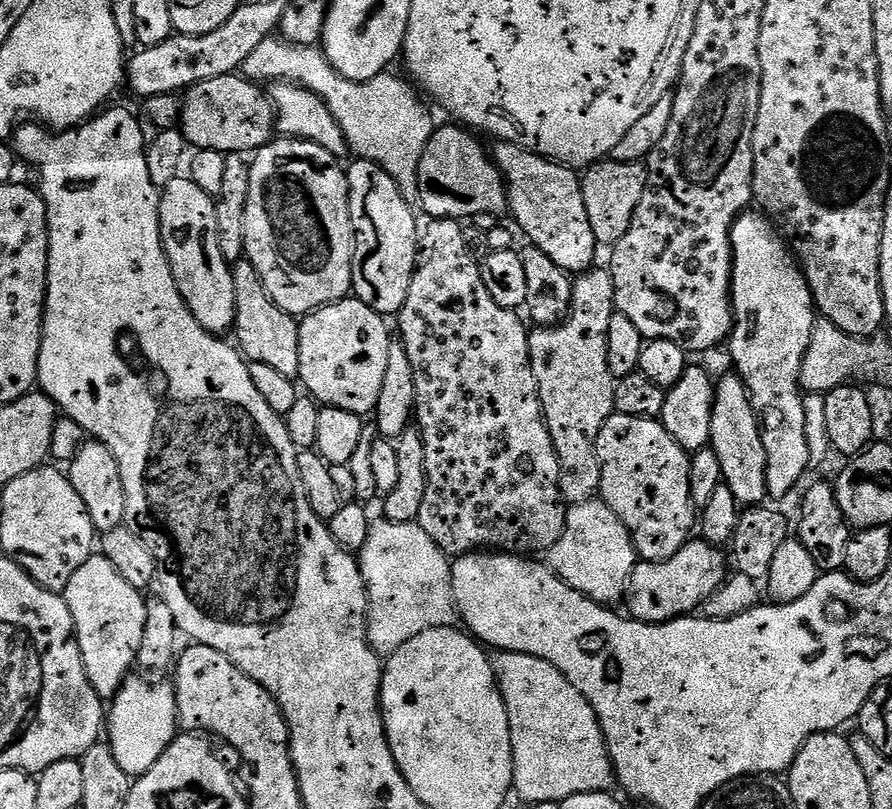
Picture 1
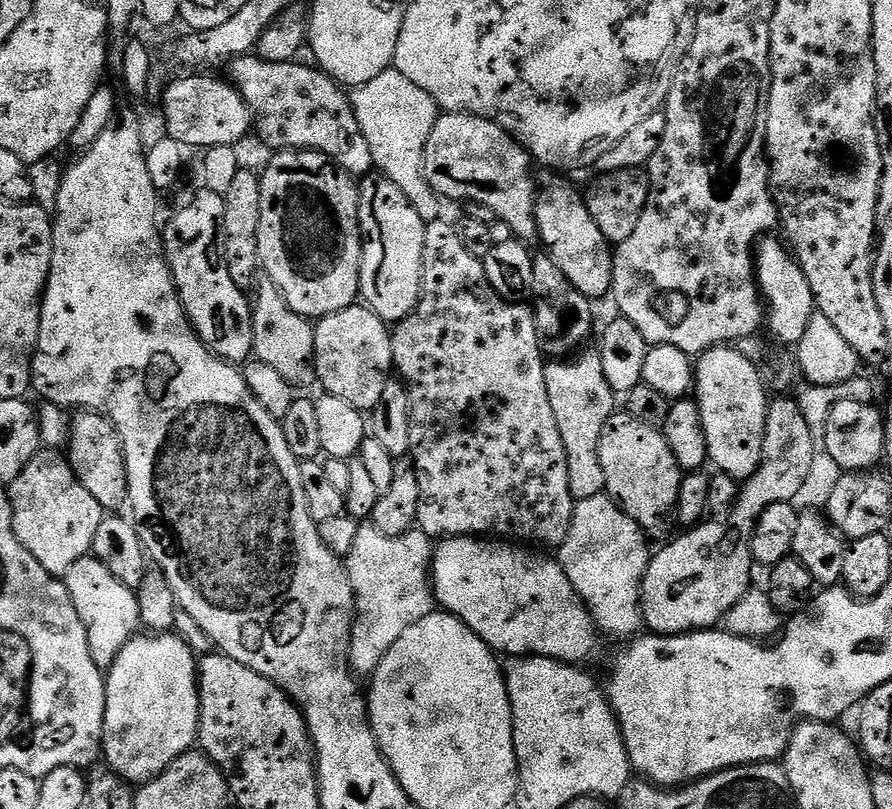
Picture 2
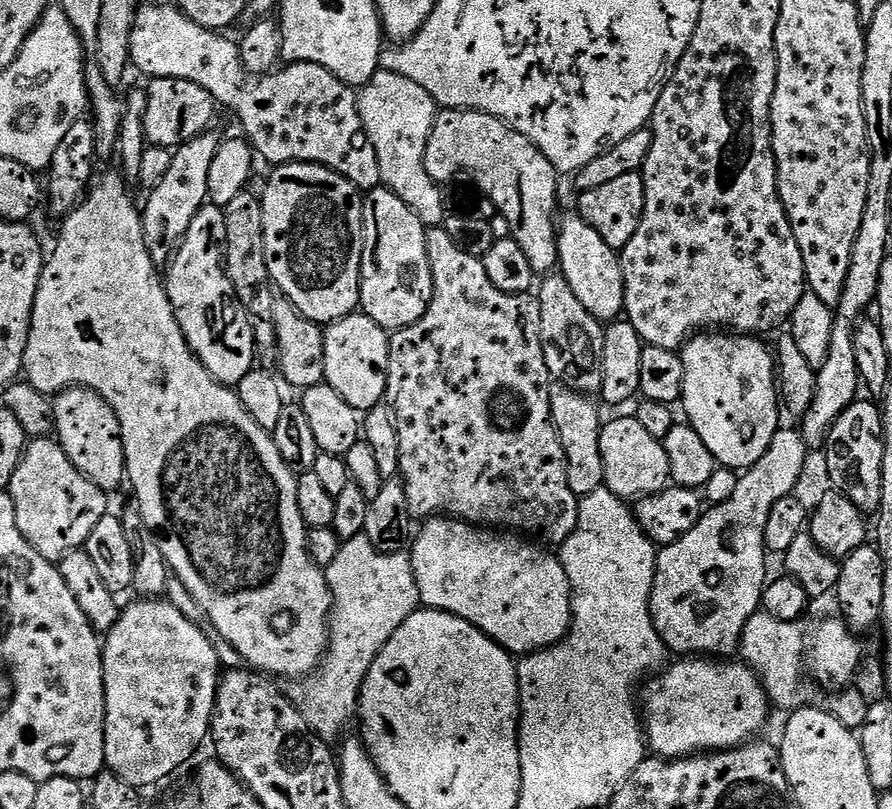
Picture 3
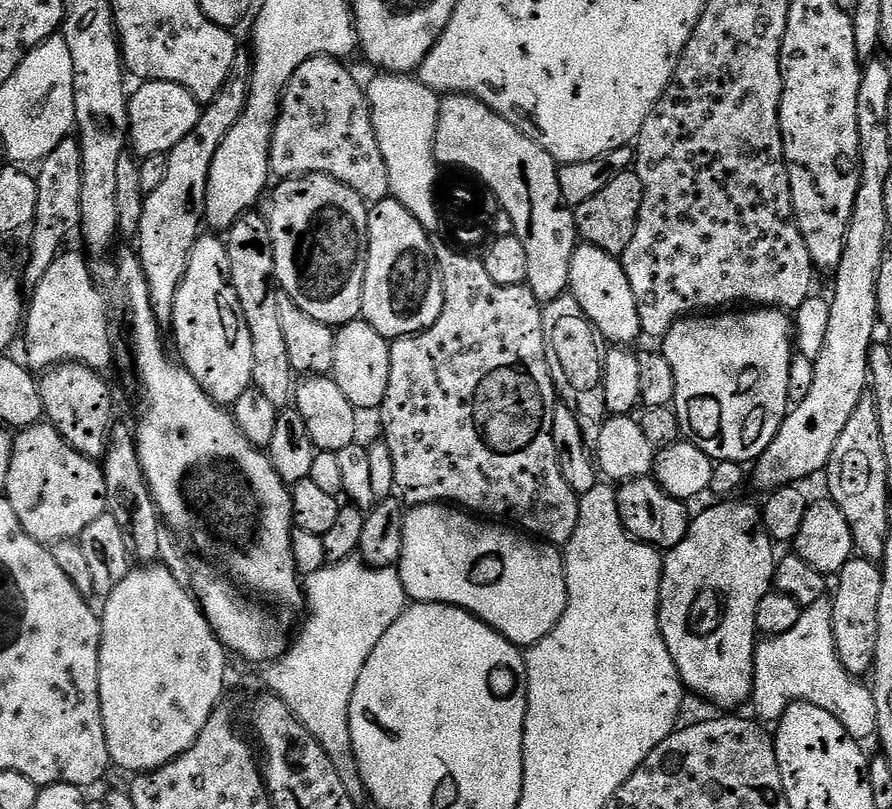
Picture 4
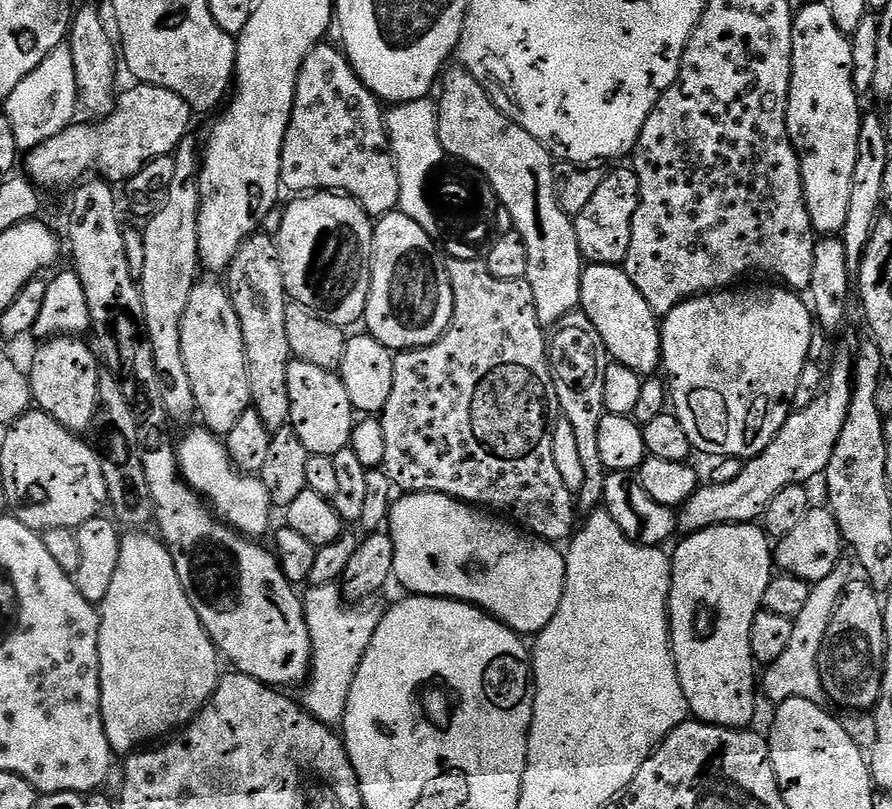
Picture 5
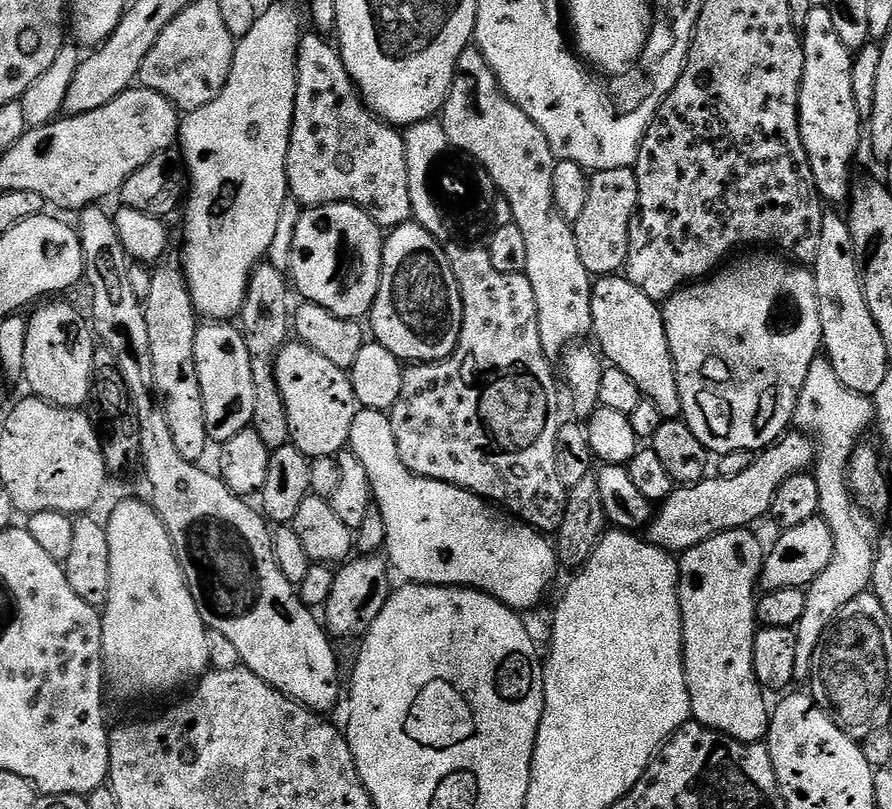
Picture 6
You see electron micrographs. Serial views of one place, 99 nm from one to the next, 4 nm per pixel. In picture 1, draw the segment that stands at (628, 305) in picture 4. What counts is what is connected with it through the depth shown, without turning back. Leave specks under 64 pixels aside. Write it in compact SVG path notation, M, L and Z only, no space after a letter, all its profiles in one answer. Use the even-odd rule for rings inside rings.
M500 142L495 146L497 148L493 147L490 155L504 173L504 183L508 186L508 212L528 235L527 243L542 250L542 254L546 254L563 272L579 274L589 271L597 263L598 245L594 230L590 230L590 218L586 218L586 202L582 198L577 169L547 160L517 144Z

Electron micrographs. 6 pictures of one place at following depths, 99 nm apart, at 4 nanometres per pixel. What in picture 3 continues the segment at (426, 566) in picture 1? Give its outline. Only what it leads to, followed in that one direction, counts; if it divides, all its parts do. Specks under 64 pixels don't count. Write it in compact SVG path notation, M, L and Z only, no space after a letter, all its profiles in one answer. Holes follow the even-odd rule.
M364 535L341 543L338 558L330 562L326 575L332 591L328 650L315 672L293 683L296 685L292 692L290 688L290 699L313 734L333 742L341 739L340 731L348 719L357 715L360 691L374 658L394 638L394 630L421 607L421 602L411 555L407 551L379 552Z

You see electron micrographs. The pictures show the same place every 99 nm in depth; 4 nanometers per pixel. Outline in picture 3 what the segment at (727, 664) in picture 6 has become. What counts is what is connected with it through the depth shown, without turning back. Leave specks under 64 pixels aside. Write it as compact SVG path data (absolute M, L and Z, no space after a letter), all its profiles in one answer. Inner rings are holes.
M788 426L781 427L766 453L754 467L740 476L738 490L721 504L711 505L701 516L698 526L690 530L678 542L663 545L656 557L656 573L650 594L650 614L652 624L661 645L664 644L676 654L703 654L708 658L728 658L732 651L740 648L740 635L751 616L761 611L764 598L764 585L769 579L768 560L764 546L766 518L774 502L793 495L796 483L804 472L808 460L809 445L804 443L803 435Z

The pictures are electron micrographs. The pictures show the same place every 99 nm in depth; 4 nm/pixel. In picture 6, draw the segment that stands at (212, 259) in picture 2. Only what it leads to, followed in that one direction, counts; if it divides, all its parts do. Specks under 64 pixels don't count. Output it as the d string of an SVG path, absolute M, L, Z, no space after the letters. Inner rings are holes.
M232 322L201 323L194 338L194 362L198 370L198 386L202 386L202 418L206 422L206 434L213 445L219 446L234 438L234 434L242 434L242 430L251 428L254 418L254 377L243 332Z

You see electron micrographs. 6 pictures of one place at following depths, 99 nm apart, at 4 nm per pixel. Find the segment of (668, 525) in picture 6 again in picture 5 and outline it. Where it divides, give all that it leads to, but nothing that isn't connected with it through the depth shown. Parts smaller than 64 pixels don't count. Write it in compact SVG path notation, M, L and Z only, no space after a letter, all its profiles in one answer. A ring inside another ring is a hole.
M850 351L840 352L832 360L832 365L826 368L826 379L822 387L812 401L805 408L796 408L789 415L788 421L778 430L776 437L758 455L751 457L745 463L743 470L734 478L734 482L725 484L705 483L697 488L696 493L682 505L678 512L678 528L681 533L697 532L703 528L709 528L712 524L750 524L759 521L763 517L766 506L770 506L770 498L778 494L791 484L807 485L808 480L815 476L823 477L830 466L830 458L834 454L834 446L838 446L838 438L842 434L842 426L848 417L850 402L852 401L852 389L854 387L854 356Z

